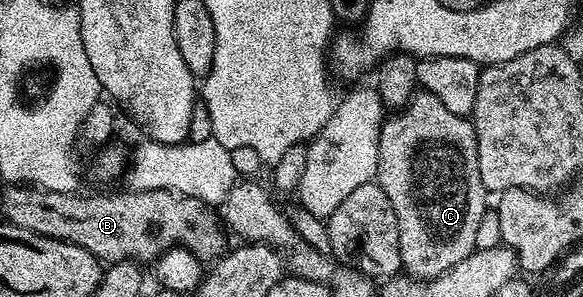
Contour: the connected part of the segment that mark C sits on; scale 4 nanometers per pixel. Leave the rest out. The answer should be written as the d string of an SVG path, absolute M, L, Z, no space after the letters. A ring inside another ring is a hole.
M414 94L406 106L390 113L381 124L375 181L387 192L387 200L391 200L391 208L395 208L399 220L399 250L406 275L422 280L434 278L477 249L475 232L487 208L487 191L483 180L479 180L477 133L466 115L450 112L436 96Z

